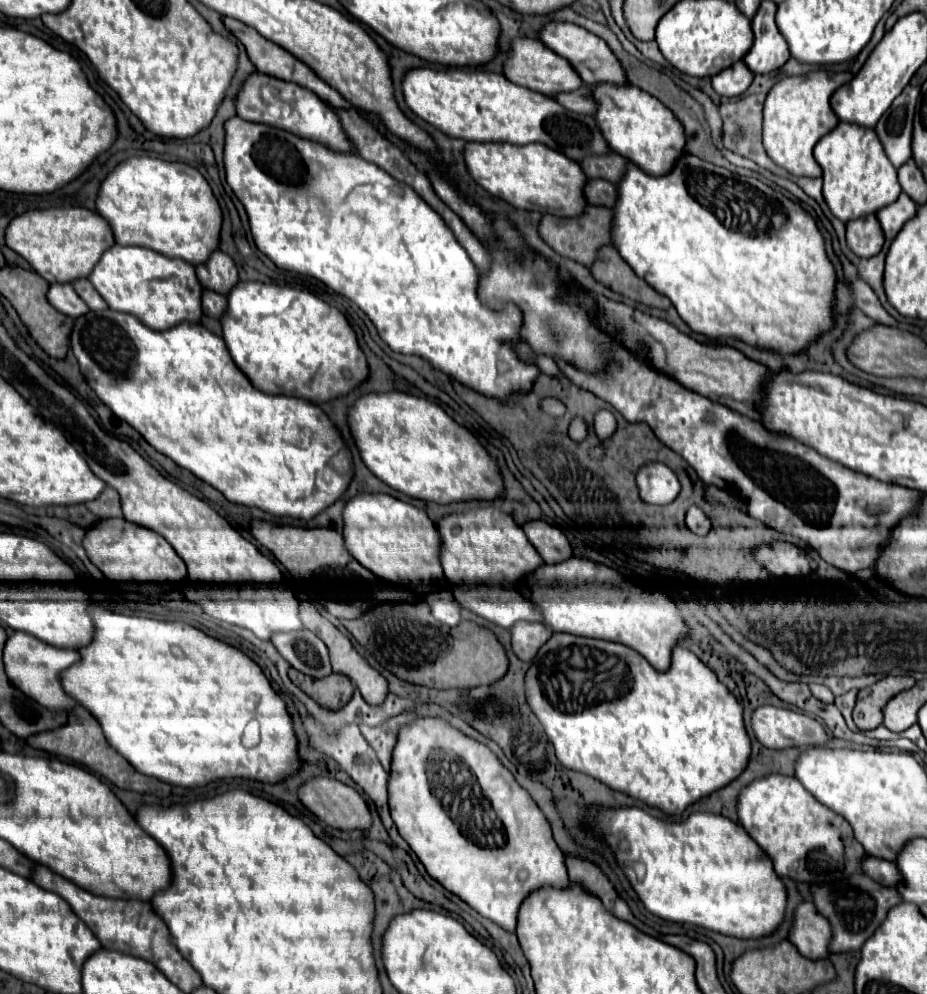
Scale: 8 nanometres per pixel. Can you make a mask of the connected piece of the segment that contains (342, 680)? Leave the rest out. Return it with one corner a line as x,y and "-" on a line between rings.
290,668
290,680
298,684
306,694
310,694
318,704
326,708
340,708
352,696
352,682
344,674
328,674
324,678
310,678
296,668

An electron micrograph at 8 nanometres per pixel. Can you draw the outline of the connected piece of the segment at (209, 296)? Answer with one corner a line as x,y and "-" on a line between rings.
204,290
202,296
202,310
206,316
220,320
220,312
224,312
224,296
212,292
212,290

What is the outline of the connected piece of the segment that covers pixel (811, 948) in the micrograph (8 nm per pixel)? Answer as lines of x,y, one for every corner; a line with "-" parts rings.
802,902
794,914
794,928
790,942
810,960
828,958
828,940
832,940
832,926
820,916
812,902

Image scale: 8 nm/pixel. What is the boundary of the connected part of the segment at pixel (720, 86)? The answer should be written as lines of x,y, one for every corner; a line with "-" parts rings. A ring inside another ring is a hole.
744,60
732,64
732,68
726,68
724,72
712,76
712,88
726,98
736,98
748,90
748,86
754,80
754,72
746,68

